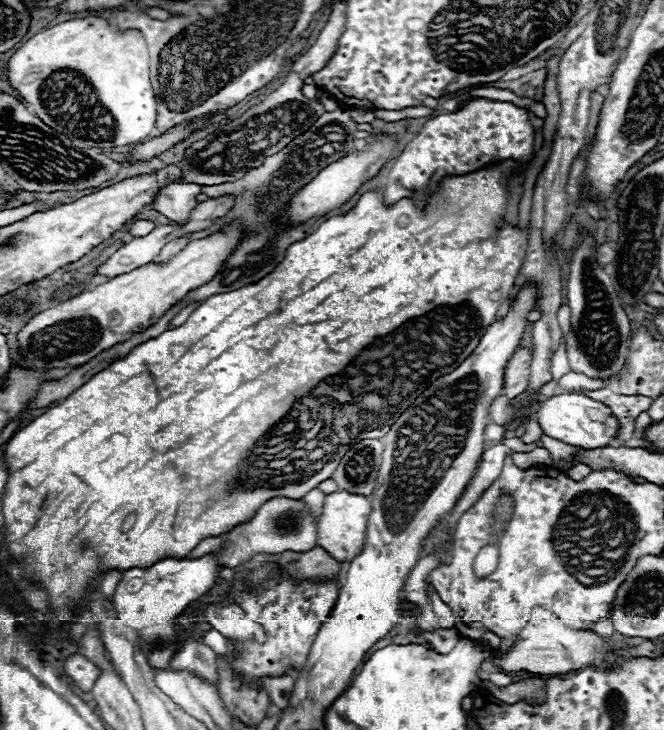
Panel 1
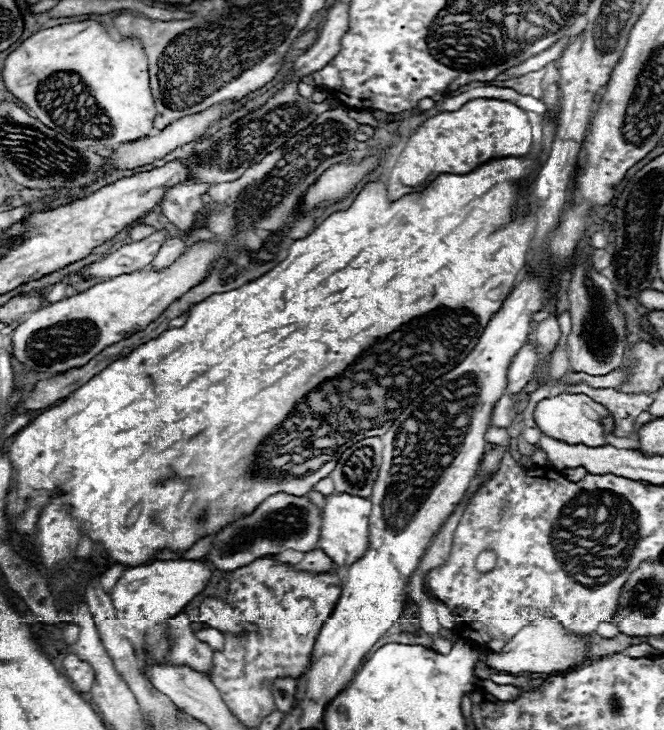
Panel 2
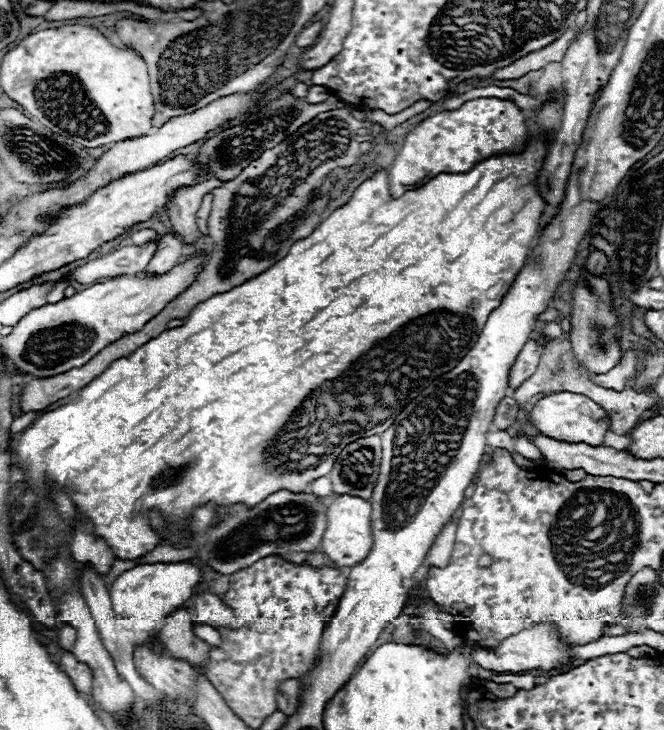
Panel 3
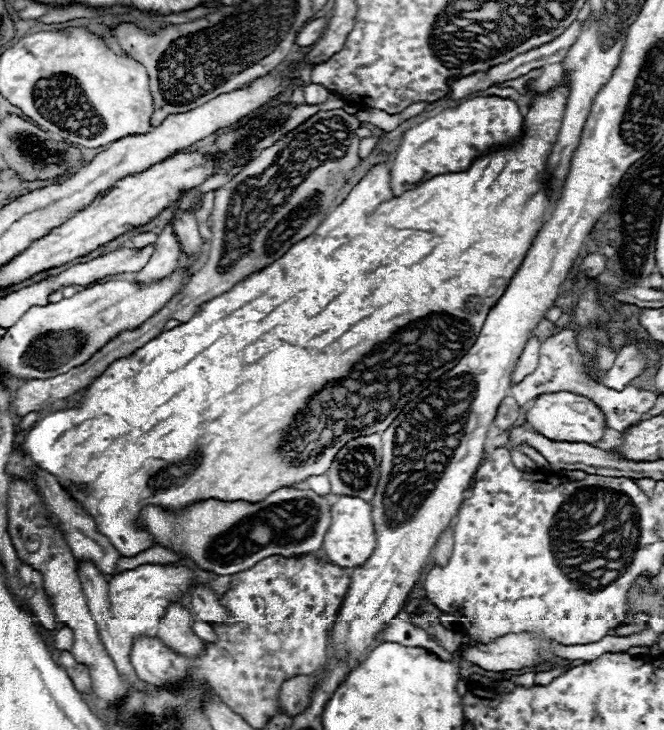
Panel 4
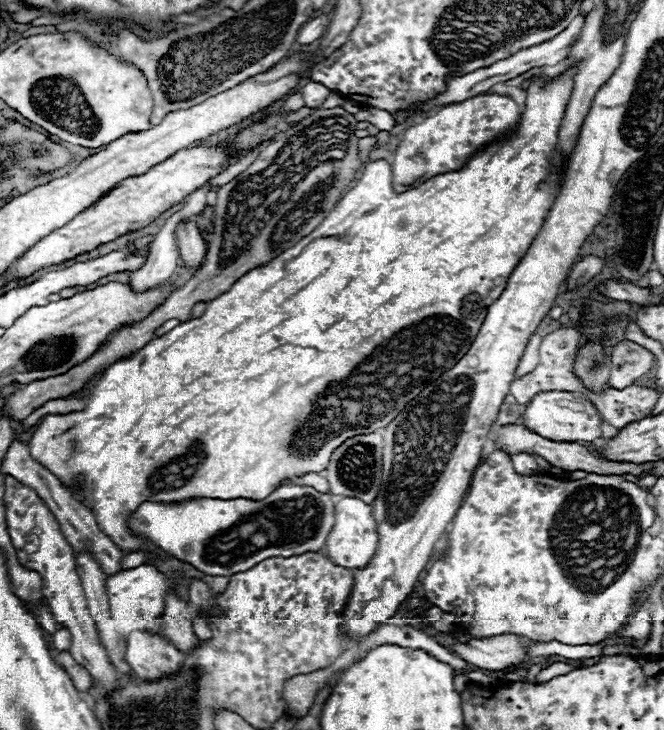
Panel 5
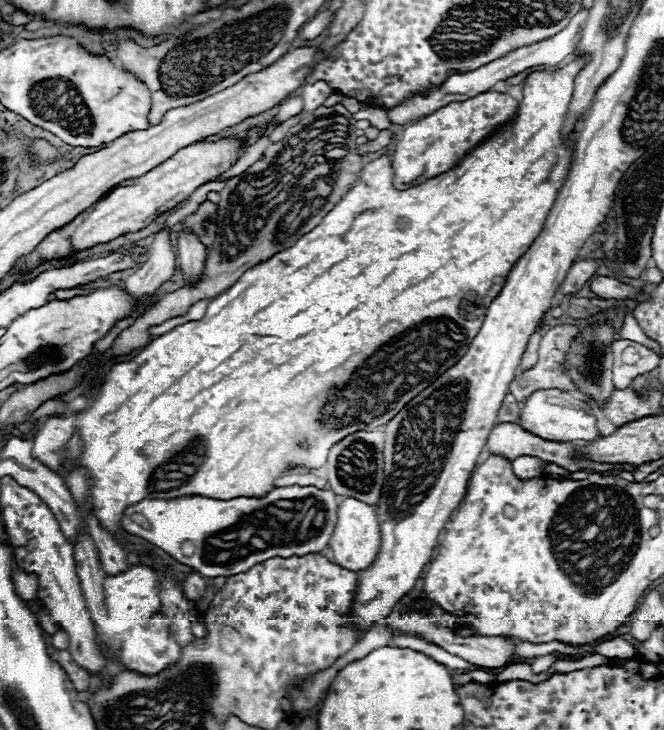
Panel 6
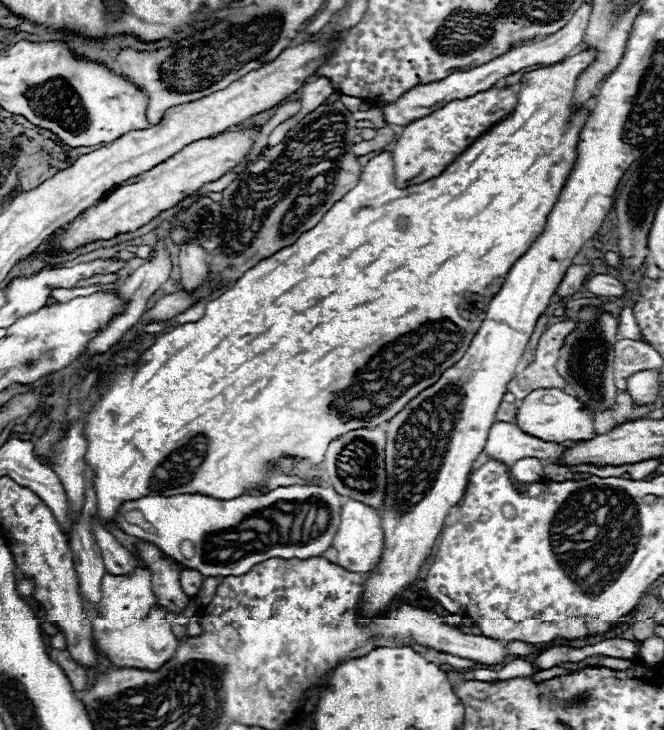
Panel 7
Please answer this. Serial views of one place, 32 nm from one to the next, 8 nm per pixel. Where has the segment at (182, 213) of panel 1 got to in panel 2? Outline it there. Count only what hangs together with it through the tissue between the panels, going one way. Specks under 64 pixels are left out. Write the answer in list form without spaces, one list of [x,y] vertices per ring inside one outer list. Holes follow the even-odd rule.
[[[176,184],[166,190],[162,202],[158,204],[158,210],[178,228],[188,230],[194,212],[202,206],[202,194],[214,184]]]

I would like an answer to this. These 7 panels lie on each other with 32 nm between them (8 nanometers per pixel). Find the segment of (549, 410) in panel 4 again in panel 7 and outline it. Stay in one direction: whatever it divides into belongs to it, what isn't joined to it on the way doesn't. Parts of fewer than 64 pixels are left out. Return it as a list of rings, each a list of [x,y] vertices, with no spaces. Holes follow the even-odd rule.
[[[542,388],[530,392],[526,400],[520,402],[518,414],[516,414],[516,424],[524,430],[530,432],[532,436],[538,436],[540,440],[554,440],[554,442],[576,442],[576,440],[590,440],[596,436],[594,430],[594,416],[584,404],[572,396],[566,394],[558,388]]]

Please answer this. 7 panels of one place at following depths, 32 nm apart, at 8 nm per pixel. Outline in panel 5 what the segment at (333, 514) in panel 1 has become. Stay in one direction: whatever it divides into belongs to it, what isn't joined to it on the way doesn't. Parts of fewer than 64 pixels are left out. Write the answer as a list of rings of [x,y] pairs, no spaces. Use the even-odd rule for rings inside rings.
[[[344,496],[334,506],[334,518],[336,520],[326,538],[324,550],[328,552],[330,560],[342,568],[350,568],[350,570],[364,568],[378,548],[378,532],[376,532],[376,520],[372,516],[372,506],[362,502],[360,498]]]

